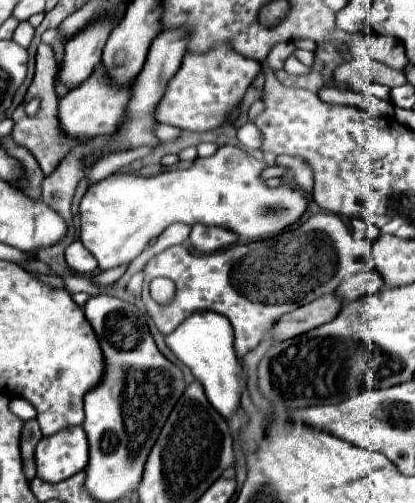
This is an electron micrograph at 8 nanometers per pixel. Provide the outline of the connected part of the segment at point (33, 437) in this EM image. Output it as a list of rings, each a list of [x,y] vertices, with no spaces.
[[[35,419],[25,421],[25,429],[21,435],[21,457],[23,457],[23,471],[27,479],[35,477],[35,447],[41,441],[43,433]]]

